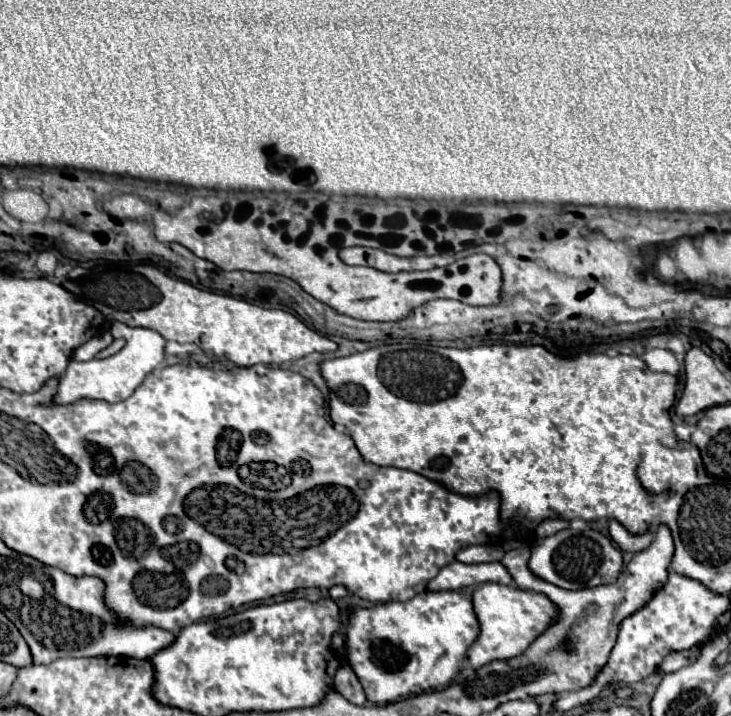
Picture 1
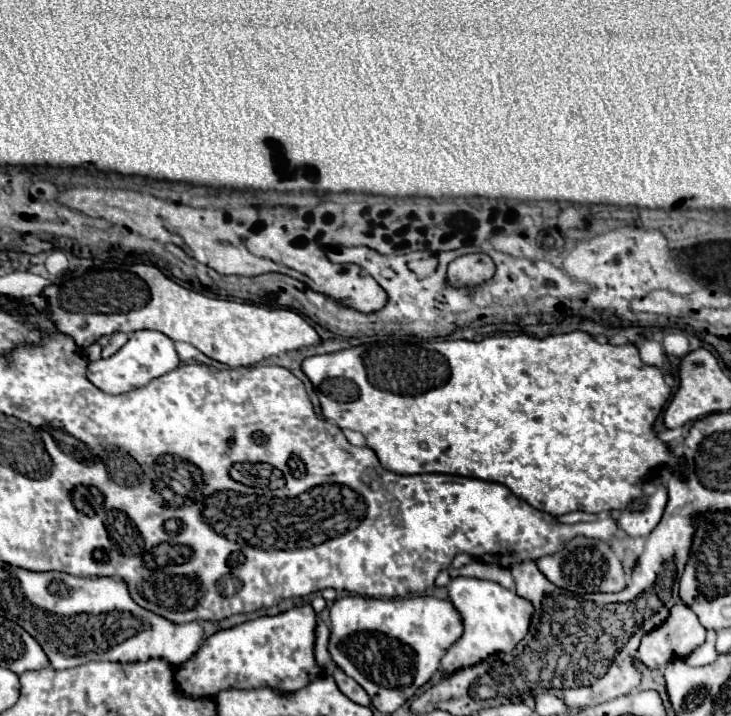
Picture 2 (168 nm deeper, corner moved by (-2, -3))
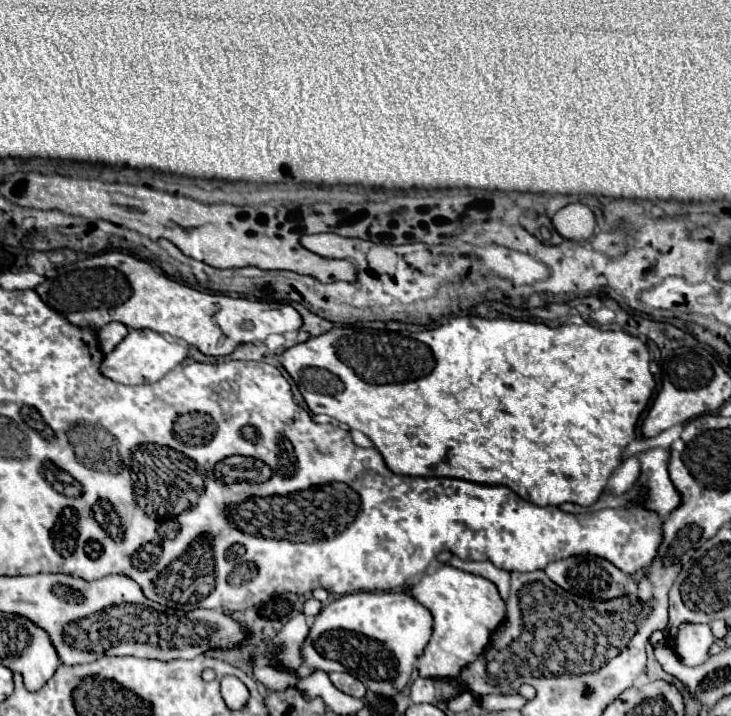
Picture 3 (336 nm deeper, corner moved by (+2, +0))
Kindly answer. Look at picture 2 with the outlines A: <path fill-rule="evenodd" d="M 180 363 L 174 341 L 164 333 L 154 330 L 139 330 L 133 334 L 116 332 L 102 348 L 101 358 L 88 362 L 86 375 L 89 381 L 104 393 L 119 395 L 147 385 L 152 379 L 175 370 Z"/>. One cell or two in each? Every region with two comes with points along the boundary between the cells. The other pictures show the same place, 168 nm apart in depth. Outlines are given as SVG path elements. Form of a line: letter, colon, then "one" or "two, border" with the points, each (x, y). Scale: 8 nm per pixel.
A: two, border (130, 334), (113, 354), (101, 358)

